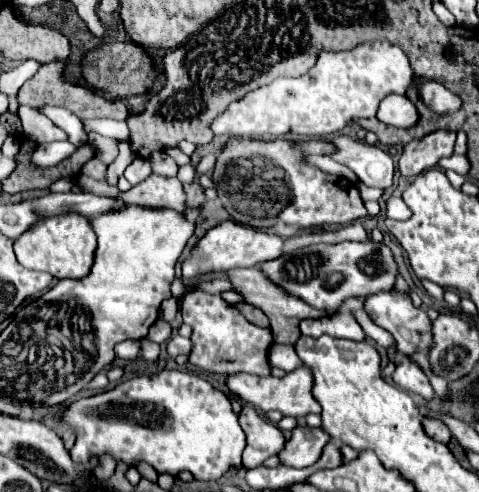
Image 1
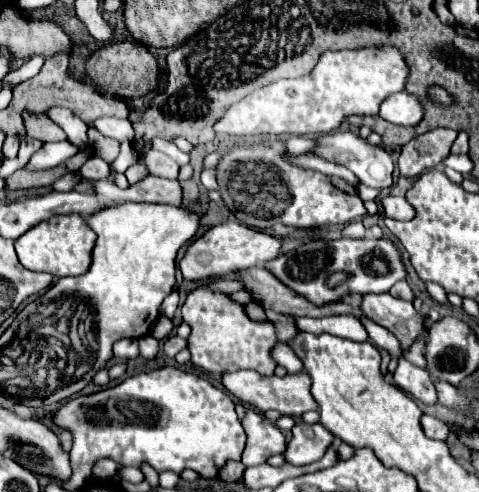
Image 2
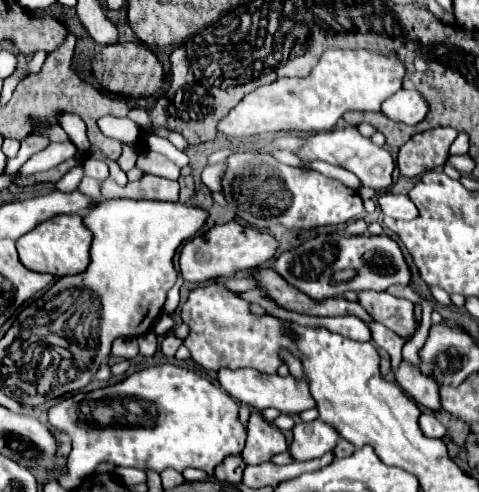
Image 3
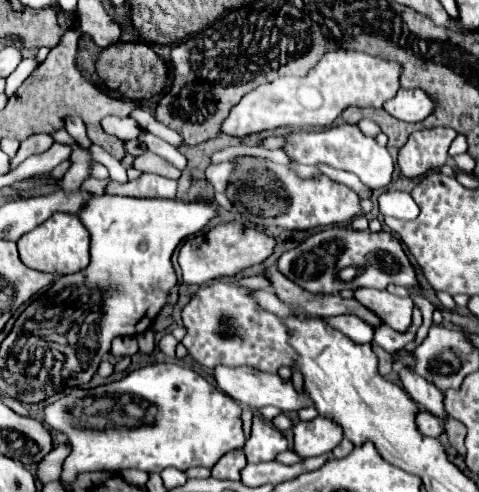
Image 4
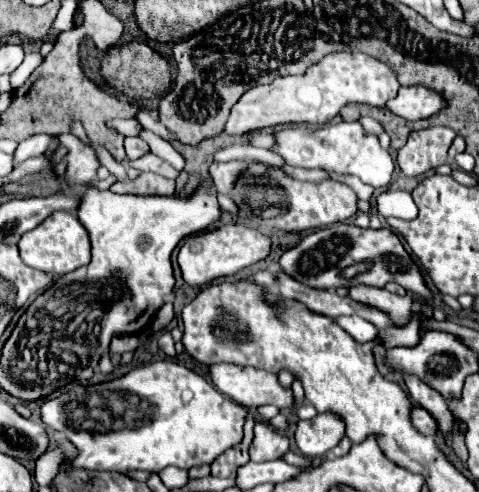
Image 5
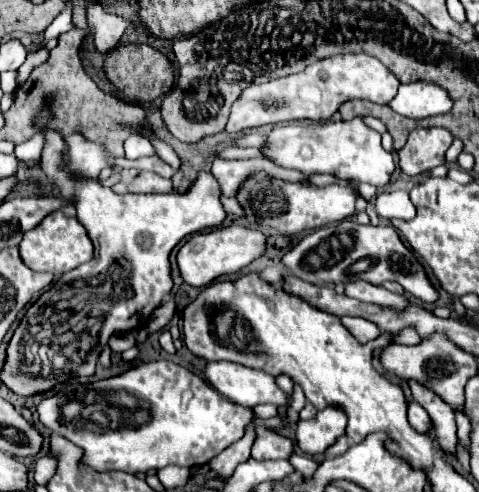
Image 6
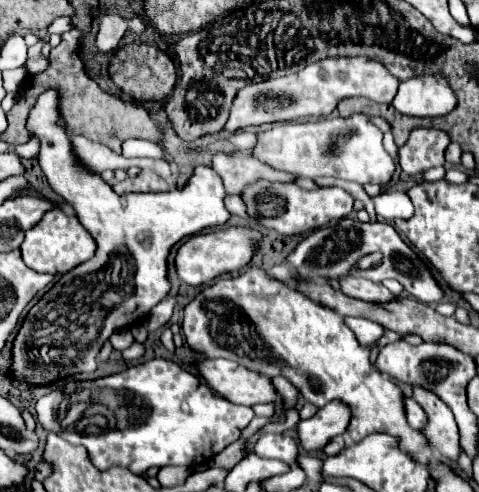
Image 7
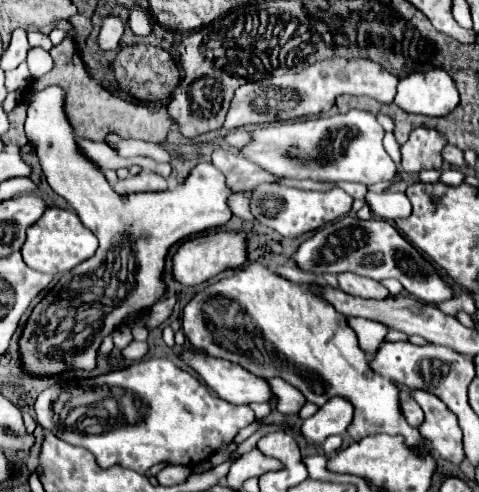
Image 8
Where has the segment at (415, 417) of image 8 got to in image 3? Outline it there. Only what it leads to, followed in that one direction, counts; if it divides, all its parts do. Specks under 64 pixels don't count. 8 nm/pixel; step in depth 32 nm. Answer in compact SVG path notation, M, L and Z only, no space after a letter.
M420 414L418 418L418 426L424 432L424 436L428 438L442 438L446 436L446 428L440 424L440 420L434 414Z

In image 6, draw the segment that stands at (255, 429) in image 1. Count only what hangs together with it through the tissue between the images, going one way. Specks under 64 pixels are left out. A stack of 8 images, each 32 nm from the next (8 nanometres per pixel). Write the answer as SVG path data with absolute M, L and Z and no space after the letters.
M264 426L256 428L256 440L252 444L252 456L256 460L282 458L288 460L294 454L294 442L282 434L276 434Z

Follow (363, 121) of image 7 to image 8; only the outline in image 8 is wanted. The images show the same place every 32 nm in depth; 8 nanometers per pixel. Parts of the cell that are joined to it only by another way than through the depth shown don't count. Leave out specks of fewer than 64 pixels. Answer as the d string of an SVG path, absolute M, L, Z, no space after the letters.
M348 110L344 114L336 116L322 116L314 120L304 122L276 122L270 126L260 126L250 132L250 142L240 148L238 152L270 172L278 178L292 178L292 180L314 180L314 182L360 182L360 184L376 184L382 180L390 180L396 174L396 164L388 156L388 152L382 146L384 128L378 124L376 114L366 110Z

